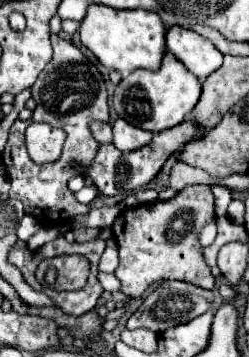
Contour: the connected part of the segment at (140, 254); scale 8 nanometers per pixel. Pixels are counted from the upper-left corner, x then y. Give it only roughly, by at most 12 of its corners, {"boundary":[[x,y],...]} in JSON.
{"boundary":[[207,185],[113,223],[121,291],[165,279],[213,289]]}

